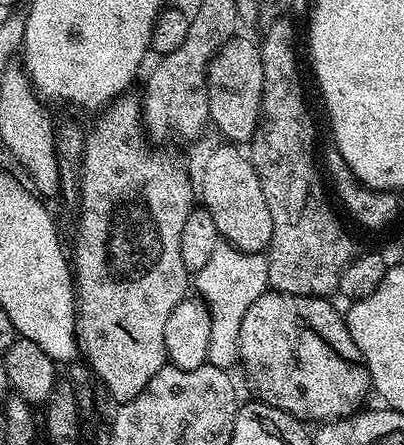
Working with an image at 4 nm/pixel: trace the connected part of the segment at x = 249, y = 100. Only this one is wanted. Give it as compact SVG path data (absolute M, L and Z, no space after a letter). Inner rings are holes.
M238 35L221 48L211 59L207 75L209 119L212 128L222 133L229 143L248 143L253 140L261 114L263 95L263 59L256 40Z

